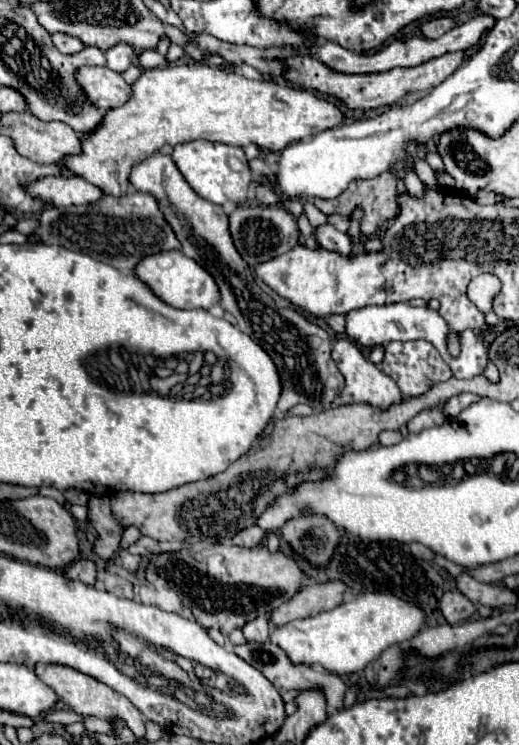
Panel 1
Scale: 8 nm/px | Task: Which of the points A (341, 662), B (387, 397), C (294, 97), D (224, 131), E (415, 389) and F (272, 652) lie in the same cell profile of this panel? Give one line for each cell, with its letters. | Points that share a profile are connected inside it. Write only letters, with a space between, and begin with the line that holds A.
A
B
C D
E
F

